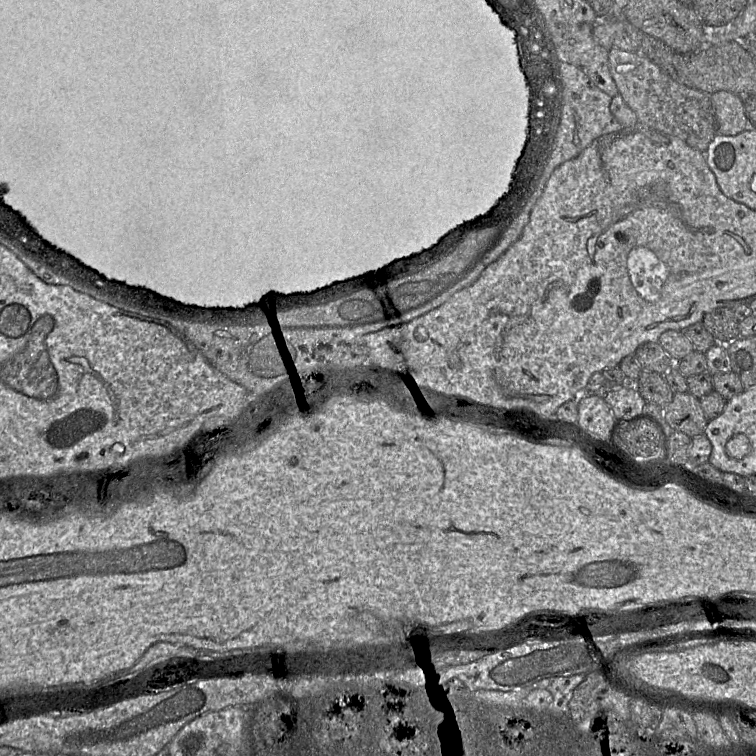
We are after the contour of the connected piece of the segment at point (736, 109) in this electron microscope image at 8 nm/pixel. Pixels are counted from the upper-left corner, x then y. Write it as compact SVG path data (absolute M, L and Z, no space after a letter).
M718 91L710 95L717 133L734 136L746 130L748 118L741 98L732 92Z

